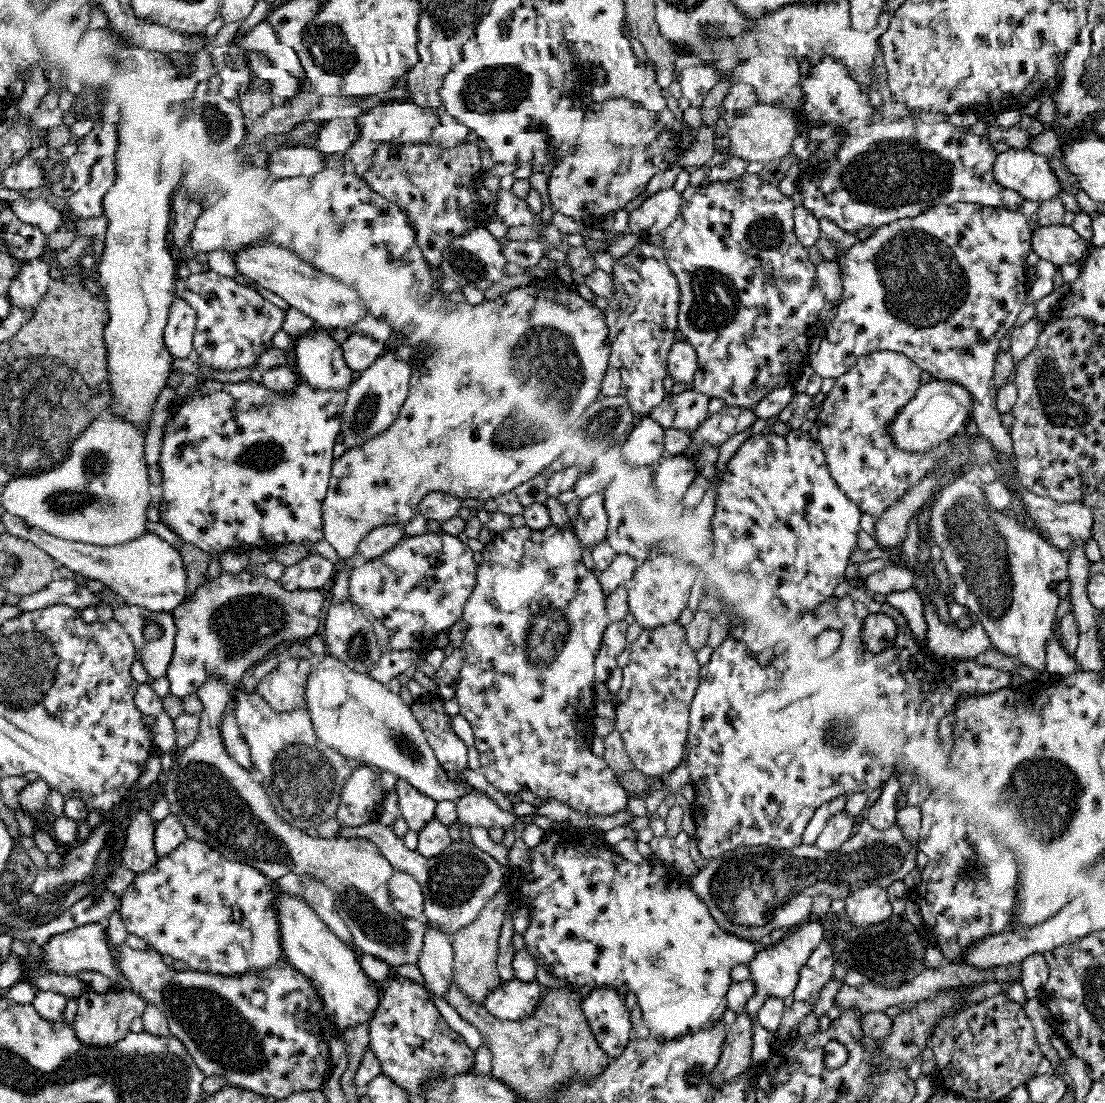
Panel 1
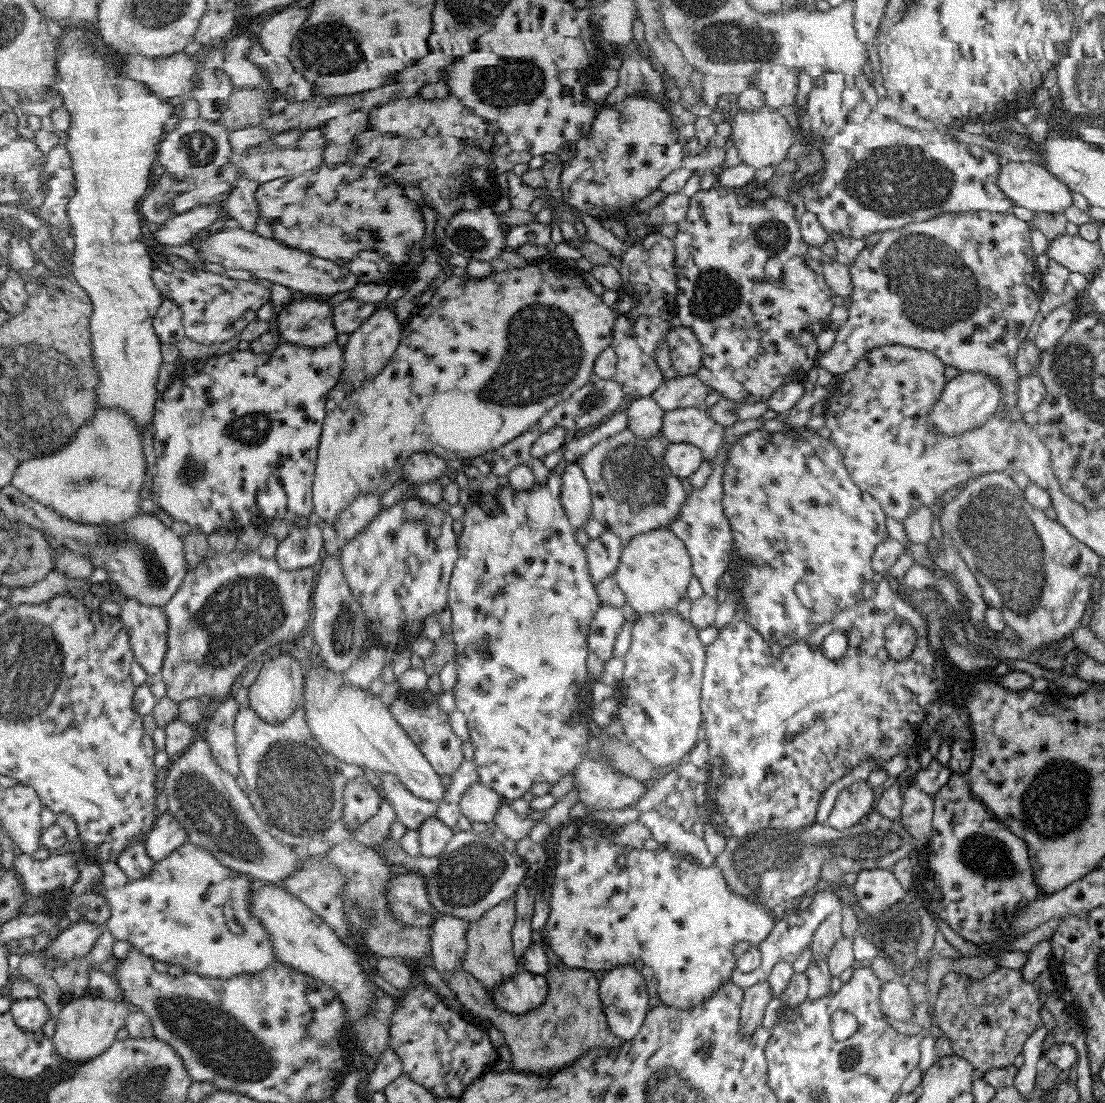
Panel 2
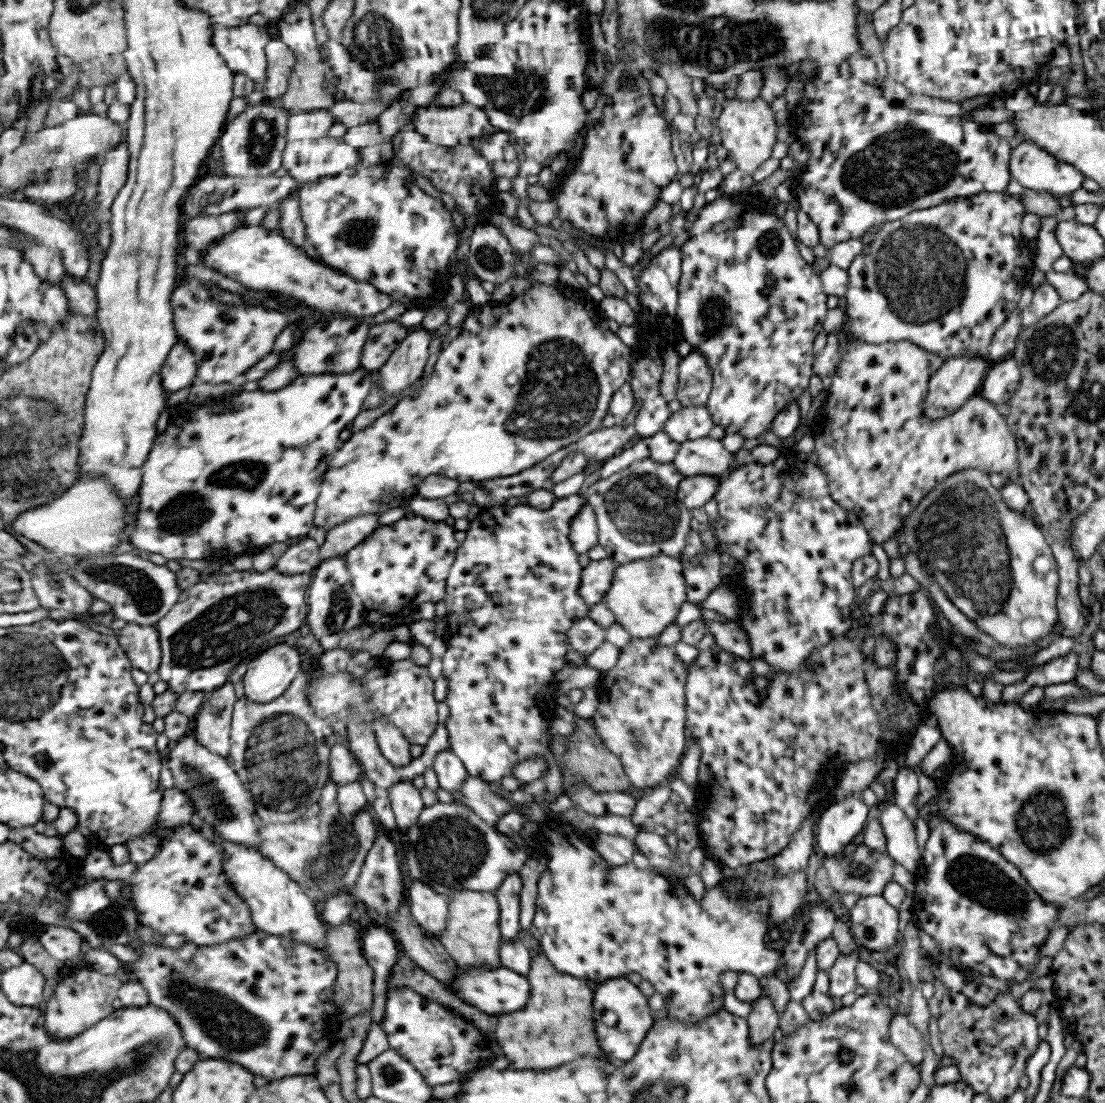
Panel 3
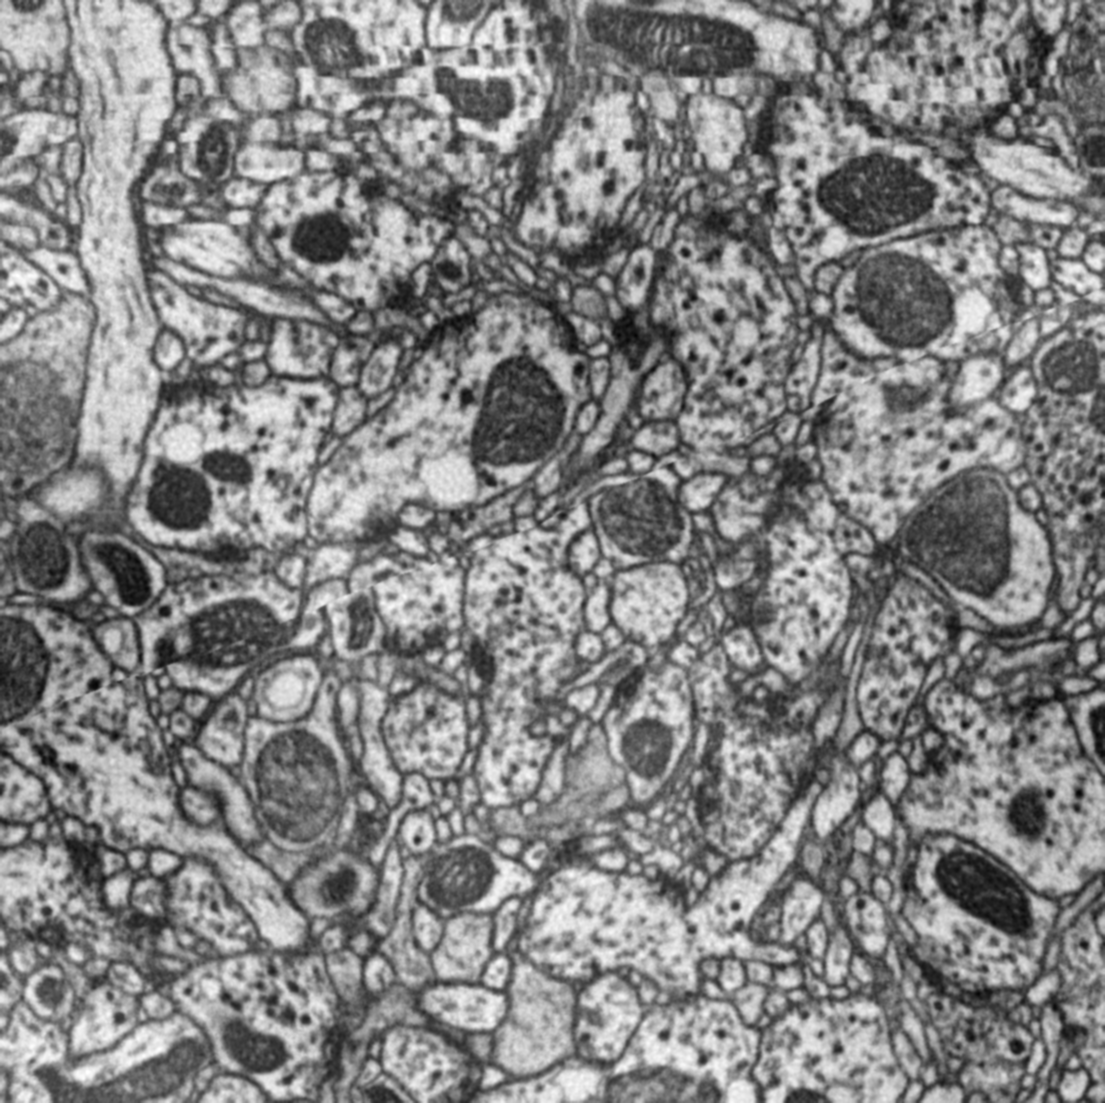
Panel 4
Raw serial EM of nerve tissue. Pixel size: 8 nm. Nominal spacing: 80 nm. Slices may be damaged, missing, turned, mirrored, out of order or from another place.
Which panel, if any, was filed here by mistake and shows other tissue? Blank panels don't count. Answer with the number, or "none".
none

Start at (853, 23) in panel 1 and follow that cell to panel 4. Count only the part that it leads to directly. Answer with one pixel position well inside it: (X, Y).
(855, 6)

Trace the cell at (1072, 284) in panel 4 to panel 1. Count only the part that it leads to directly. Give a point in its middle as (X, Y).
(1060, 245)

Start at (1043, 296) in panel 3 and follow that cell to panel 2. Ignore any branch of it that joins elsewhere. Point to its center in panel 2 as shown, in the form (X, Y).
(1060, 319)

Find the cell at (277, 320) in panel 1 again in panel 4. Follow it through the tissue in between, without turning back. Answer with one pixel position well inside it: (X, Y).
(209, 331)

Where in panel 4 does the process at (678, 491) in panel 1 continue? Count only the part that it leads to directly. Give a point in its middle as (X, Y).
(697, 494)

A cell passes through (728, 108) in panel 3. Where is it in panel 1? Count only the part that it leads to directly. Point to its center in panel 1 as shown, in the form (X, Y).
(764, 134)

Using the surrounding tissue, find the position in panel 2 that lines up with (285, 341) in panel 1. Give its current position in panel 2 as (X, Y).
(274, 314)

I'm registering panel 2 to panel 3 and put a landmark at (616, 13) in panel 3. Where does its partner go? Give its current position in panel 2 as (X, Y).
(618, 5)

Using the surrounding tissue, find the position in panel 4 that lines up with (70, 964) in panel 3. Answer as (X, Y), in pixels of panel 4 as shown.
(97, 972)

